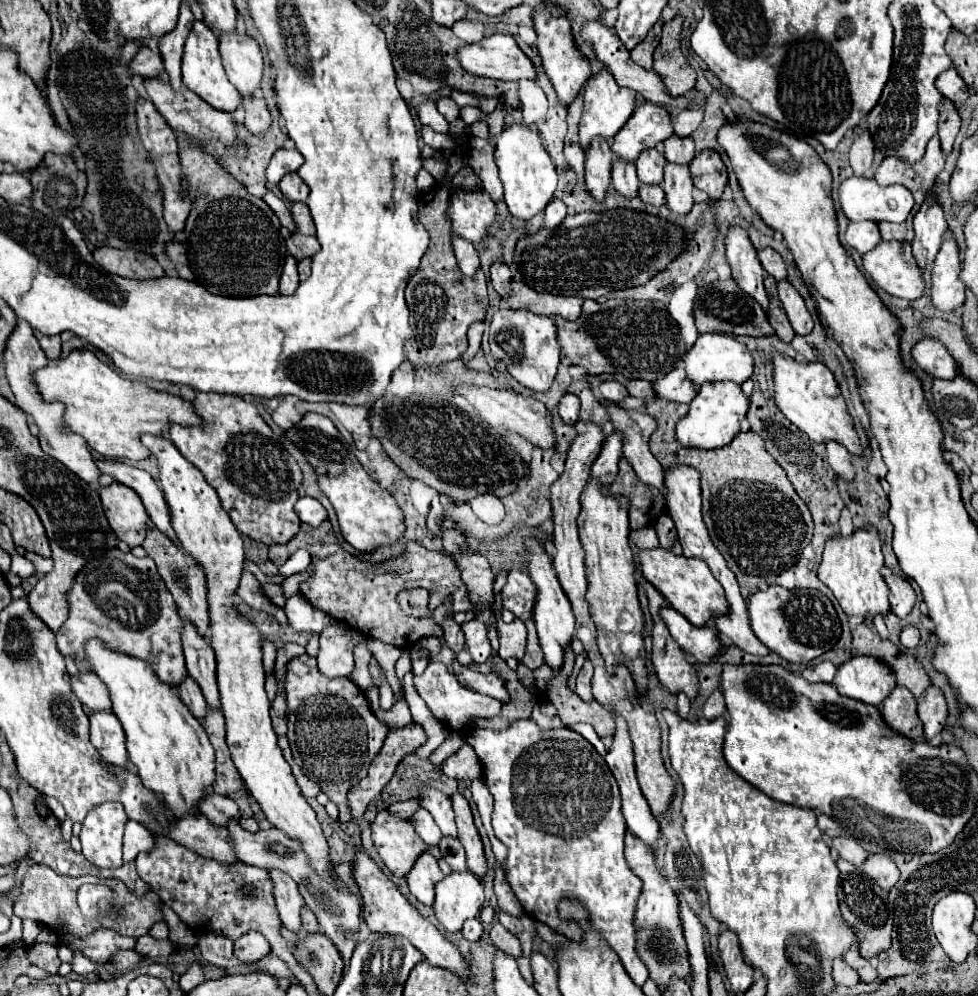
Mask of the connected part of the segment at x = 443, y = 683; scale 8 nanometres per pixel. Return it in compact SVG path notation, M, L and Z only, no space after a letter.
M431 661L421 675L413 675L413 687L419 693L419 697L427 703L427 707L435 715L435 719L439 723L443 723L453 733L463 733L465 727L469 723L473 723L473 719L477 719L477 717L491 719L491 717L499 715L501 707L503 707L501 701L497 701L497 699L493 699L489 695L481 695L481 693L477 693L473 689L463 687L455 679L455 675L439 661Z

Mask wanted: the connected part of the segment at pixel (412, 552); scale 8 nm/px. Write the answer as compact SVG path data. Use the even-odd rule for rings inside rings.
M327 519L319 527L309 527L303 523L299 533L289 543L271 545L269 547L269 559L275 565L283 565L297 549L309 551L311 565L313 565L313 575L299 585L299 593L315 609L327 613L329 617L333 617L337 621L351 625L353 629L361 631L367 637L379 639L383 643L405 649L405 647L415 645L423 637L429 637L429 635L441 637L441 627L433 621L433 617L413 619L401 611L401 607L395 601L395 597L401 589L413 589L413 587L427 589L431 611L443 599L453 599L455 611L471 609L471 603L467 601L467 587L461 579L461 571L459 571L455 559L445 555L445 553L429 551L429 549L421 547L419 543L409 543L407 551L389 563L371 565L371 563L365 563L359 557L351 555L349 551L345 551L339 545L339 541L333 533L333 527ZM283 551L290 553L287 557L283 557Z

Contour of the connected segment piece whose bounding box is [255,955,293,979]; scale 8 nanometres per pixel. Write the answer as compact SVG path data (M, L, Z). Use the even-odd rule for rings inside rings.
M269 955L261 961L257 961L255 965L257 965L257 971L265 971L265 973L271 973L271 975L277 975L277 977L293 979L293 973L285 967L285 963L277 955Z

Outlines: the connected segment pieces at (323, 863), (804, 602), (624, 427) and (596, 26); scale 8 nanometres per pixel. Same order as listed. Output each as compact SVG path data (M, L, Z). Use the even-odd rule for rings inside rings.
M143 435L141 439L145 443L145 447L149 447L153 451L153 457L157 459L161 477L159 477L159 487L169 503L171 509L171 523L173 529L179 537L179 543L183 547L183 551L193 557L193 561L205 571L205 579L207 579L207 599L209 599L209 615L211 615L211 647L215 651L215 659L217 659L217 683L219 683L219 693L221 693L221 711L225 715L227 721L227 745L231 749L231 759L237 767L237 771L241 773L243 781L247 783L249 793L253 795L253 799L259 803L259 807L263 809L263 813L267 815L269 823L281 831L285 831L289 837L295 837L303 843L305 853L309 855L309 861L313 865L313 869L319 875L329 875L327 869L331 867L331 859L329 859L329 847L327 841L321 833L321 825L315 817L315 811L311 809L311 805L305 801L305 797L301 795L293 775L291 775L291 767L289 763L283 759L281 749L277 745L277 735L273 731L271 725L271 717L269 717L269 707L271 701L265 695L263 683L265 683L265 671L263 671L263 663L261 663L261 641L259 641L259 629L247 619L243 617L237 607L235 607L235 593L239 587L239 579L241 579L241 571L243 571L243 543L241 543L241 535L239 531L233 527L227 511L221 507L219 495L217 491L203 479L203 475L177 451L177 447L163 437L153 437L153 435Z
M771 585L749 597L751 627L761 643L791 663L811 663L841 637L841 623L829 597L817 589L781 589Z
M599 397L599 403L607 409L609 423L611 423L613 431L621 435L623 455L633 465L637 477L643 483L665 491L665 487L663 487L663 467L653 457L653 453L649 451L649 435L657 427L655 419L641 413L641 411L633 411L633 409L627 411L627 409L623 409L623 407L619 407L611 401L605 401L603 397Z
M589 21L581 33L583 33L583 37L585 37L587 41L593 43L593 49L595 49L597 59L613 73L615 81L617 81L621 87L633 89L633 91L637 91L641 97L645 97L647 101L657 103L657 105L665 105L665 107L669 107L669 109L675 109L675 107L677 107L677 109L687 109L687 107L689 107L689 99L687 99L685 95L681 95L681 97L671 97L671 95L669 95L669 91L667 91L667 87L663 85L661 77L659 77L653 69L643 69L643 67L639 67L637 63L631 61L629 51L623 47L621 39L617 37L617 33L615 33L613 29L605 27L605 25L597 23L597 21Z

